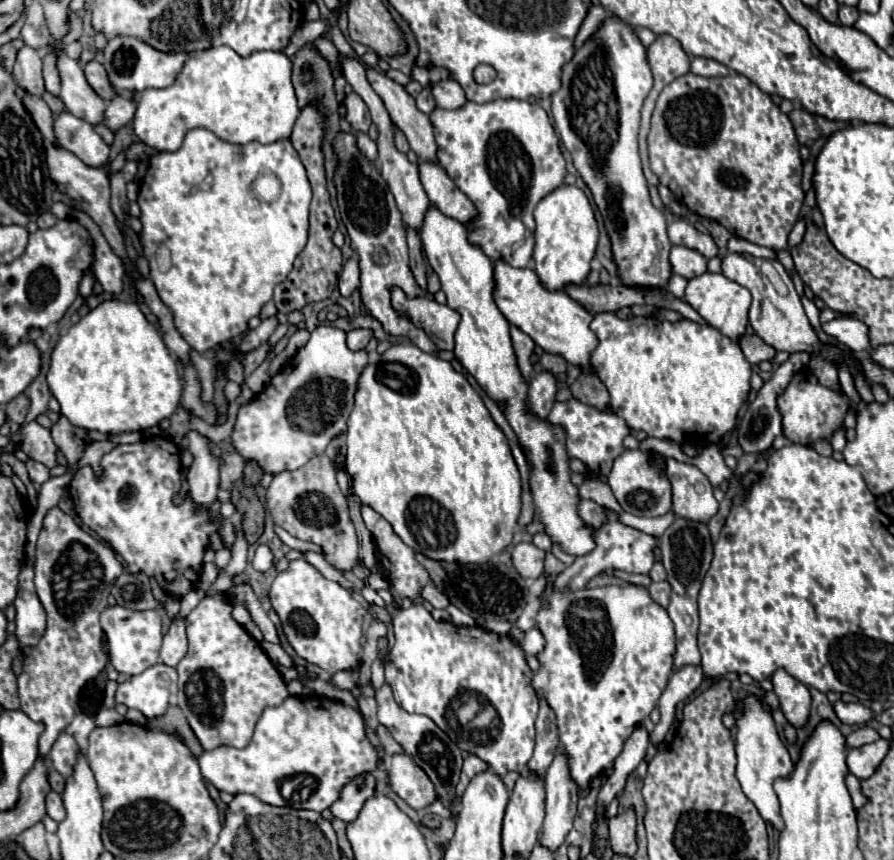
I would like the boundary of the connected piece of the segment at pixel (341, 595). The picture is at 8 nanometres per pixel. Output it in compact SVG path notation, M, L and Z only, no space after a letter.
M293 560L289 562L289 568L279 572L273 580L269 598L273 610L281 618L283 632L289 644L303 660L331 674L359 666L363 654L361 634L365 608L351 596L349 590L341 588L337 582L323 578L319 570L309 562Z

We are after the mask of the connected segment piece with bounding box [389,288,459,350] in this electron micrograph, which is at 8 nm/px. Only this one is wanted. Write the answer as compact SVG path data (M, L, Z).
M391 288L391 306L397 314L407 314L407 318L433 340L441 350L453 350L453 334L457 330L457 312L449 306L437 304L431 298L415 296L409 298L401 288Z

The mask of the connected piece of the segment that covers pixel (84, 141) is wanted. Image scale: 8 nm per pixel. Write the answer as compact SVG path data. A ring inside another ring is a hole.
M63 112L55 120L55 136L59 144L75 154L83 164L91 168L103 168L109 160L109 146L85 120Z

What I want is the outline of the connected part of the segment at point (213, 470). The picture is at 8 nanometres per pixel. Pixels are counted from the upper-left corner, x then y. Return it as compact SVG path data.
M191 430L187 436L187 448L193 454L193 464L189 466L187 472L187 482L189 482L189 492L191 498L197 504L211 506L217 500L217 490L219 490L219 464L221 460L213 456L209 448L209 438L201 436L199 432Z

